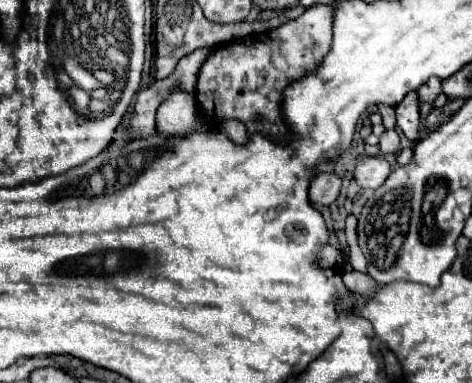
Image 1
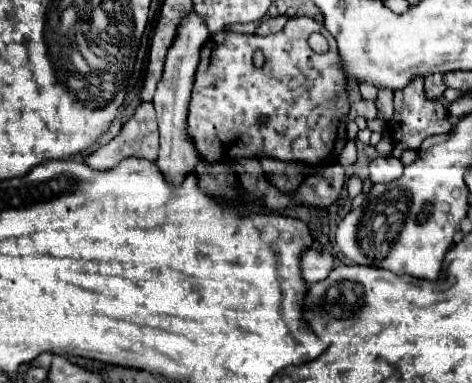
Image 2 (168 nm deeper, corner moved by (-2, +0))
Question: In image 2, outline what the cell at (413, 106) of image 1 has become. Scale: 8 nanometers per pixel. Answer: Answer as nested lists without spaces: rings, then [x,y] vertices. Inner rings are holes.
[[[415,79],[405,89],[395,91],[395,115],[391,119],[391,133],[393,133],[393,157],[401,157],[405,149],[419,149],[423,139],[429,135],[439,135],[451,131],[451,123],[447,121],[447,107],[441,101],[431,101],[423,93],[423,79]]]

